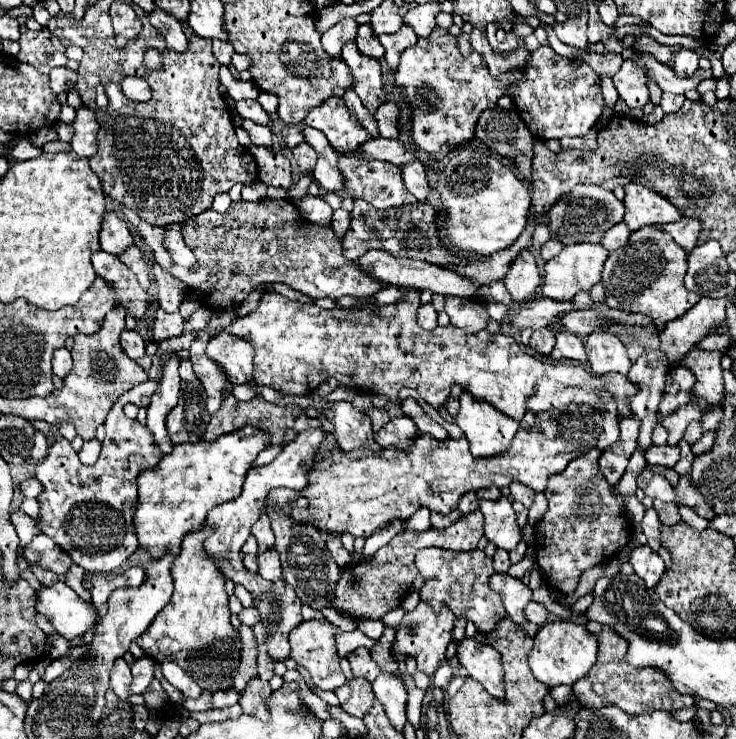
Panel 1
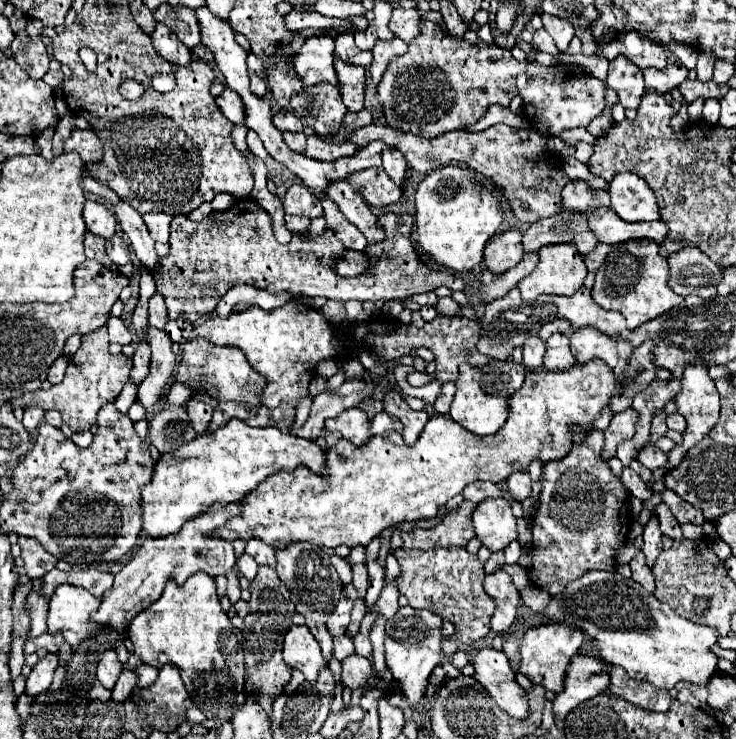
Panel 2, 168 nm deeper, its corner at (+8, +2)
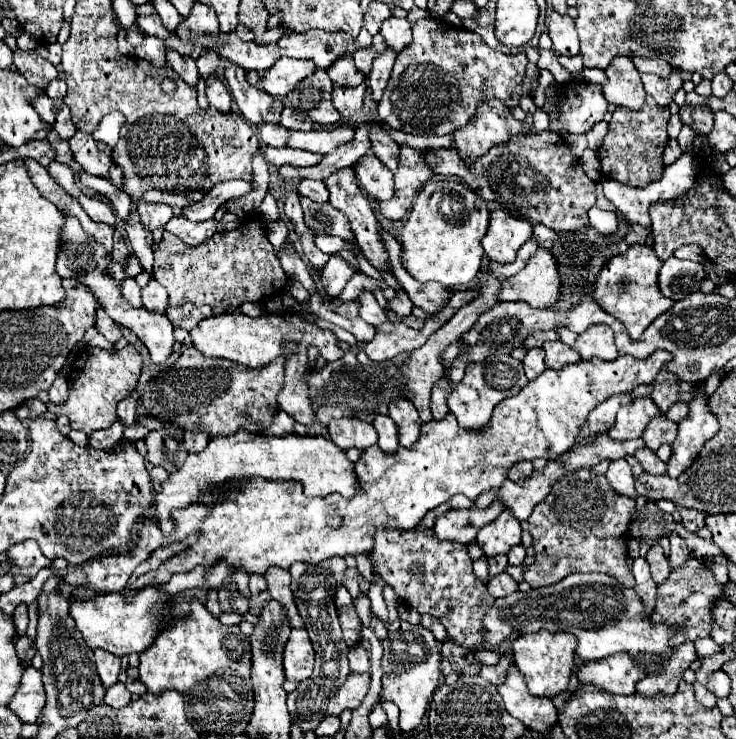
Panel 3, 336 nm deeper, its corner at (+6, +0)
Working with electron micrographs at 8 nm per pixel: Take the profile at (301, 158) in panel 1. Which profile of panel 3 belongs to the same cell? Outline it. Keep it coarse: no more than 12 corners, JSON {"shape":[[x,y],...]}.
{"shape":[[265,123],[259,127],[263,145],[285,147],[289,129]]}

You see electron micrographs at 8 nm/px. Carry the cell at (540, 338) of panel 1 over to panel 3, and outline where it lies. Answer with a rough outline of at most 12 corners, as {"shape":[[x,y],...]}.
{"shape":[[529,349],[523,367],[527,379],[545,371],[543,351]]}

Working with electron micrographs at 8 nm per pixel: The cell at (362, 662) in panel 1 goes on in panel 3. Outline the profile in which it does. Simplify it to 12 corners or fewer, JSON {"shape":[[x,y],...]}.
{"shape":[[351,673],[327,713],[357,709],[371,685],[369,673]]}

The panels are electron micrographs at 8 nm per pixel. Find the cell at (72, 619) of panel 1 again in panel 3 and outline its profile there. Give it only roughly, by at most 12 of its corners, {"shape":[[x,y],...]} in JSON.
{"shape":[[143,589],[133,603],[119,593],[69,601],[69,615],[91,649],[117,657],[141,653],[163,625],[153,607],[207,589],[167,595]]}

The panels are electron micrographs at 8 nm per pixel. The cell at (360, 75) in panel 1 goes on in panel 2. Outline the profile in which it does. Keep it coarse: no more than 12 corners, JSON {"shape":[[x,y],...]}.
{"shape":[[335,61],[343,105],[363,109],[365,69]]}

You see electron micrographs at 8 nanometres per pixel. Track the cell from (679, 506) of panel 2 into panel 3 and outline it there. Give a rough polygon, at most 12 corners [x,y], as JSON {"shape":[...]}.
{"shape":[[677,507],[683,527],[699,531],[705,527],[705,515],[695,509]]}

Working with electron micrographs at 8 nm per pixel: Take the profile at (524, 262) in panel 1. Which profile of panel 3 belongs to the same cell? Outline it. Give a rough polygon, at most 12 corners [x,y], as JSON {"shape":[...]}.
{"shape":[[493,211],[481,245],[495,263],[513,263],[533,235],[527,219]]}

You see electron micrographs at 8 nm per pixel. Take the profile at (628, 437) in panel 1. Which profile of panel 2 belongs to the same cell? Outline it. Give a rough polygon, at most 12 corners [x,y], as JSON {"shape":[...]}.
{"shape":[[629,407],[613,415],[605,431],[603,457],[615,457],[621,441],[635,433],[639,413]]}

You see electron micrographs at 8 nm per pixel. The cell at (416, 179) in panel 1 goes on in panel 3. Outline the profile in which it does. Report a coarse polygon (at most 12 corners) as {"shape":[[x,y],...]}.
{"shape":[[377,125],[371,129],[375,157],[397,171],[399,145]]}

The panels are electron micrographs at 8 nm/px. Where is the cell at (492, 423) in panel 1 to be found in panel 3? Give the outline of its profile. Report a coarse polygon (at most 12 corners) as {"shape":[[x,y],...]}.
{"shape":[[511,355],[469,363],[449,411],[485,431],[493,407],[527,385]]}

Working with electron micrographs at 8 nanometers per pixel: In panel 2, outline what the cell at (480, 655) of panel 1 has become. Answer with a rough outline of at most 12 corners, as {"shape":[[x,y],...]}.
{"shape":[[503,651],[477,653],[475,679],[511,717],[529,701]]}

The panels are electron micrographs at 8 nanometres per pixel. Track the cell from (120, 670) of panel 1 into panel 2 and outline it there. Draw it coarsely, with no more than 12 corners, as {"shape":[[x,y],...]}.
{"shape":[[113,649],[101,653],[97,679],[113,689],[123,665]]}

